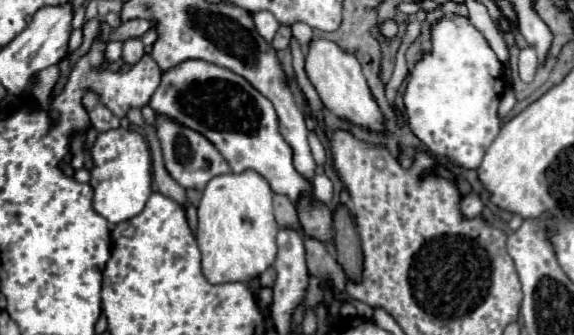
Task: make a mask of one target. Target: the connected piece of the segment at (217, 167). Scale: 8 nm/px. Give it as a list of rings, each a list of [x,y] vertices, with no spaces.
[[[163,118],[157,124],[157,138],[163,148],[163,158],[165,158],[165,168],[167,172],[183,186],[183,188],[193,188],[193,190],[203,190],[207,182],[219,174],[227,174],[231,168],[225,162],[225,158],[219,154],[219,150],[199,132],[185,128],[169,118]]]

